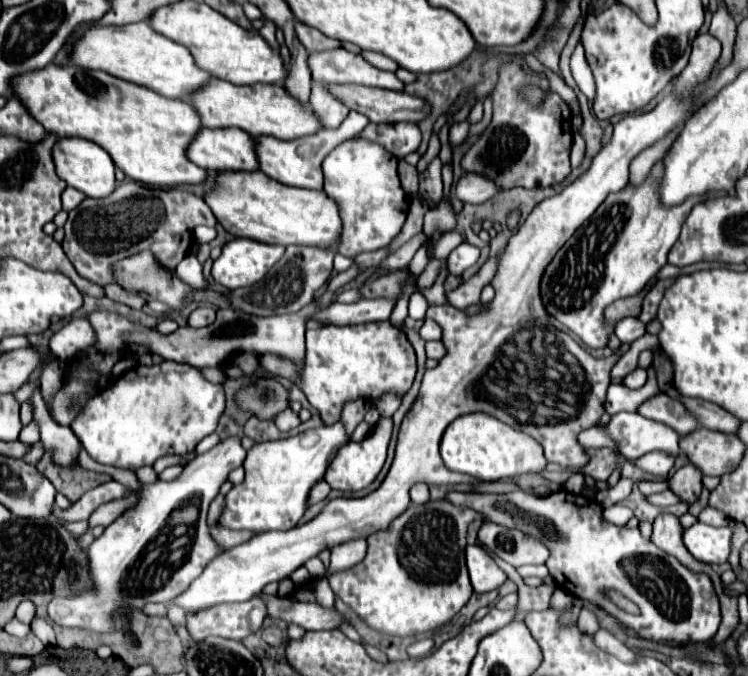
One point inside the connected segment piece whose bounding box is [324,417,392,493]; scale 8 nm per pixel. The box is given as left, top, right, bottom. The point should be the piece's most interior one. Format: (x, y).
(357, 464)

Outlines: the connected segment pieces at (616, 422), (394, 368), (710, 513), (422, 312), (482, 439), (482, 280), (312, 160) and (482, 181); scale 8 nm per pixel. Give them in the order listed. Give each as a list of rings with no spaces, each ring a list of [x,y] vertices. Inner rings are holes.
[[[616,413],[604,425],[610,439],[616,443],[620,455],[634,461],[650,451],[680,453],[678,433],[668,425],[646,419],[638,413]]]
[[[370,321],[360,325],[348,325],[348,327],[320,327],[320,329],[308,329],[306,331],[306,367],[302,381],[298,381],[296,367],[290,359],[266,353],[262,355],[260,363],[266,371],[282,375],[292,379],[306,395],[306,399],[320,411],[320,417],[326,425],[332,425],[340,421],[344,401],[356,401],[356,397],[366,397],[368,401],[380,399],[384,393],[394,393],[398,397],[404,397],[406,391],[412,387],[414,375],[416,375],[416,353],[412,343],[408,341],[406,333],[402,329],[396,329],[390,321]]]
[[[706,507],[700,515],[698,515],[698,521],[702,523],[710,523],[710,525],[728,525],[728,517],[712,507]]]
[[[414,293],[411,295],[408,304],[408,315],[416,320],[423,320],[426,315],[426,309],[430,307],[428,299],[422,295],[422,293]]]
[[[480,411],[460,415],[456,417],[456,421],[448,425],[442,437],[440,453],[448,469],[466,473],[482,481],[498,481],[504,477],[514,477],[524,473],[540,473],[546,467],[544,449],[538,445],[536,439]]]
[[[498,255],[492,257],[492,259],[488,259],[488,261],[482,265],[482,269],[480,269],[476,275],[472,275],[468,281],[464,281],[458,289],[448,291],[448,293],[446,293],[446,301],[448,301],[452,307],[456,307],[456,309],[466,309],[466,307],[470,307],[470,305],[476,305],[476,303],[480,301],[480,291],[482,291],[482,287],[488,285],[488,283],[492,281],[492,277],[494,277],[496,259],[498,259]]]
[[[350,113],[346,121],[340,125],[340,129],[320,129],[320,133],[312,133],[312,137],[298,137],[296,141],[276,141],[272,137],[256,137],[260,145],[256,145],[256,155],[260,157],[260,171],[264,171],[268,177],[292,185],[292,187],[304,187],[304,189],[322,189],[322,161],[324,157],[340,145],[344,139],[352,139],[358,135],[366,125],[368,117]]]
[[[466,173],[456,187],[456,195],[464,203],[482,203],[496,195],[496,185],[488,177],[476,177],[476,173]]]

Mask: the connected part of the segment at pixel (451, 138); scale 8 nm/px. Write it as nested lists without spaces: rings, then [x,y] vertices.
[[[462,121],[462,123],[454,123],[454,125],[450,127],[450,135],[448,135],[448,143],[450,143],[452,147],[460,145],[460,143],[462,143],[462,141],[466,139],[466,135],[468,135],[468,129],[470,129],[468,121]]]

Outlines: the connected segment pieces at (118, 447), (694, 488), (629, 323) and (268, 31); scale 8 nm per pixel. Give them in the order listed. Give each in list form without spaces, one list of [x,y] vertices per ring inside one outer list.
[[[162,361],[154,367],[138,365],[130,371],[126,371],[112,387],[100,391],[88,405],[84,405],[84,413],[72,421],[72,431],[76,437],[84,443],[88,455],[102,463],[112,467],[122,467],[136,471],[144,465],[154,465],[156,459],[166,455],[184,455],[196,449],[196,445],[210,433],[216,431],[218,419],[224,413],[226,407],[226,395],[222,385],[214,385],[202,377],[202,373],[196,367],[180,365],[174,361]]]
[[[684,465],[668,479],[668,489],[680,497],[680,501],[692,505],[702,491],[702,473],[692,465]]]
[[[626,317],[626,319],[618,321],[618,325],[616,325],[616,337],[626,345],[630,345],[632,341],[636,341],[642,335],[644,335],[644,323],[636,317]]]
[[[264,19],[266,21],[266,25],[260,29],[260,35],[268,41],[268,45],[272,45],[272,49],[276,49],[276,51],[280,51],[280,47],[278,47],[278,41],[276,41],[276,37],[274,37],[274,33],[276,33],[276,27],[272,25],[272,21],[268,21],[268,19]]]

